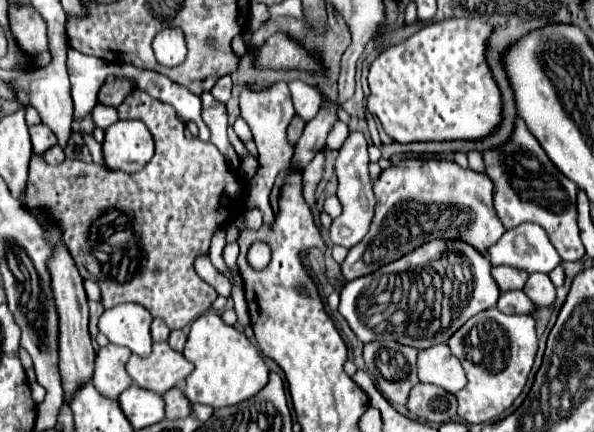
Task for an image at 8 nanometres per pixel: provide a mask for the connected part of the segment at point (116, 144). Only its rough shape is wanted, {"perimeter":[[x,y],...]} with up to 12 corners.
{"perimeter":[[138,120],[106,128],[108,168],[136,174],[154,156]]}

